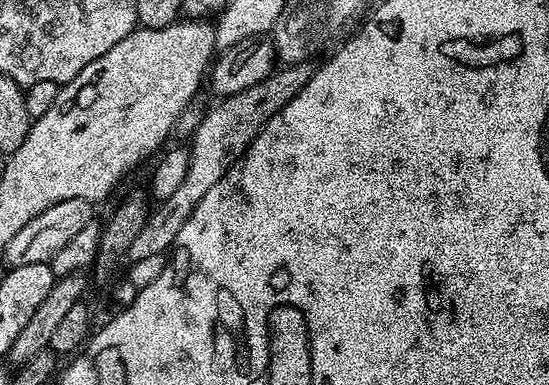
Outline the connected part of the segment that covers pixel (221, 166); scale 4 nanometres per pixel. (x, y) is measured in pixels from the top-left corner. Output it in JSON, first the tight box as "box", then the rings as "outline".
{"box":[126,60,314,262],"outline":[[[311,60],[298,62],[296,64],[285,64],[277,68],[272,76],[266,78],[262,83],[254,83],[254,87],[246,87],[246,91],[238,91],[238,95],[221,97],[215,103],[216,106],[207,114],[201,116],[200,122],[196,125],[196,130],[190,135],[189,166],[186,170],[186,177],[178,186],[178,191],[174,192],[165,201],[159,202],[149,212],[146,223],[142,231],[134,238],[134,243],[130,243],[126,257],[129,262],[138,259],[146,259],[146,255],[158,255],[159,253],[167,254],[176,244],[178,231],[190,219],[190,215],[202,203],[206,191],[226,175],[226,171],[231,169],[244,152],[250,147],[250,143],[266,127],[266,123],[274,115],[306,87],[306,83],[312,77],[314,65]]]}

